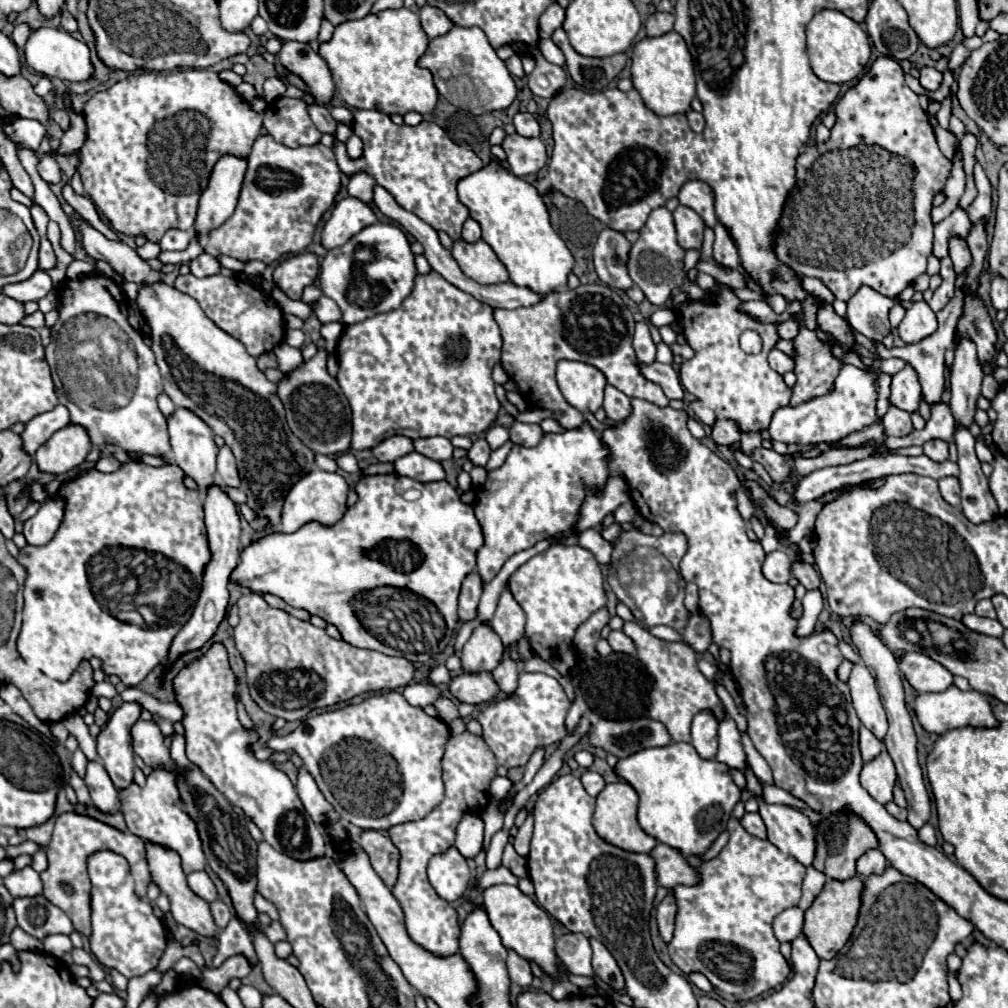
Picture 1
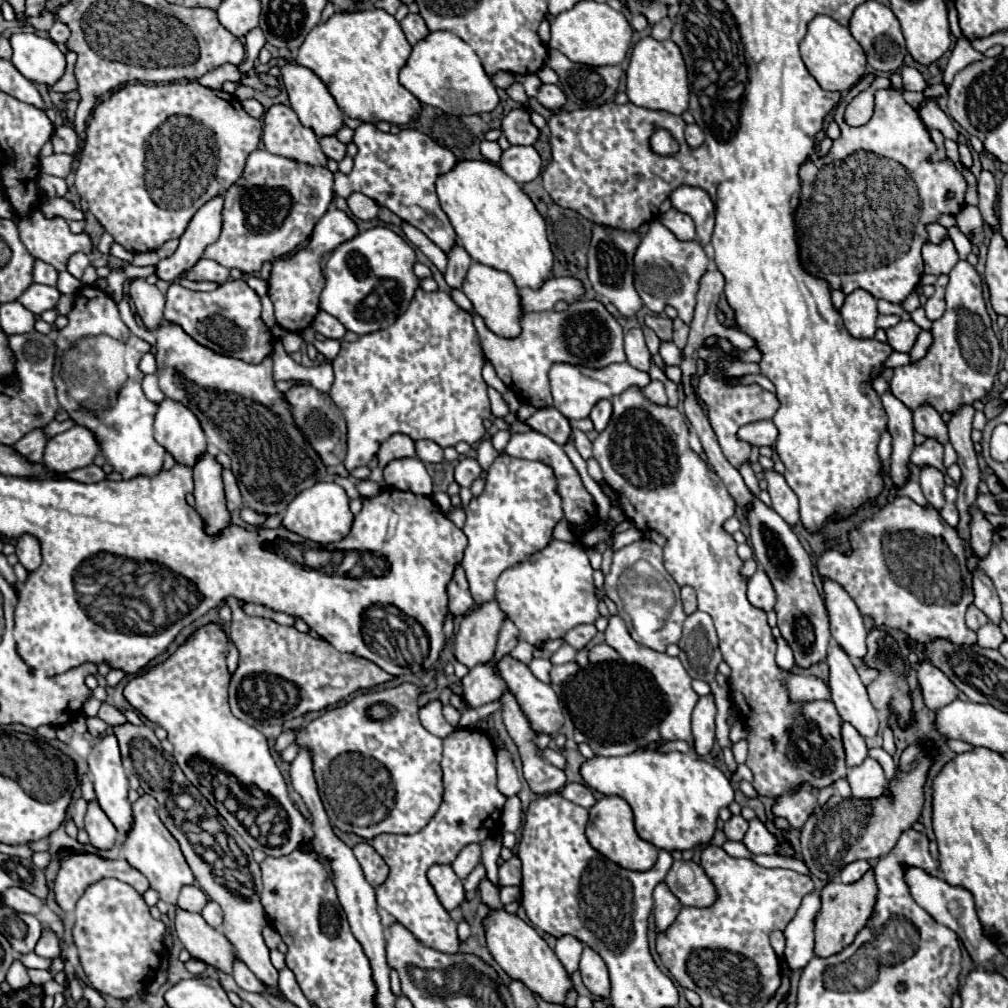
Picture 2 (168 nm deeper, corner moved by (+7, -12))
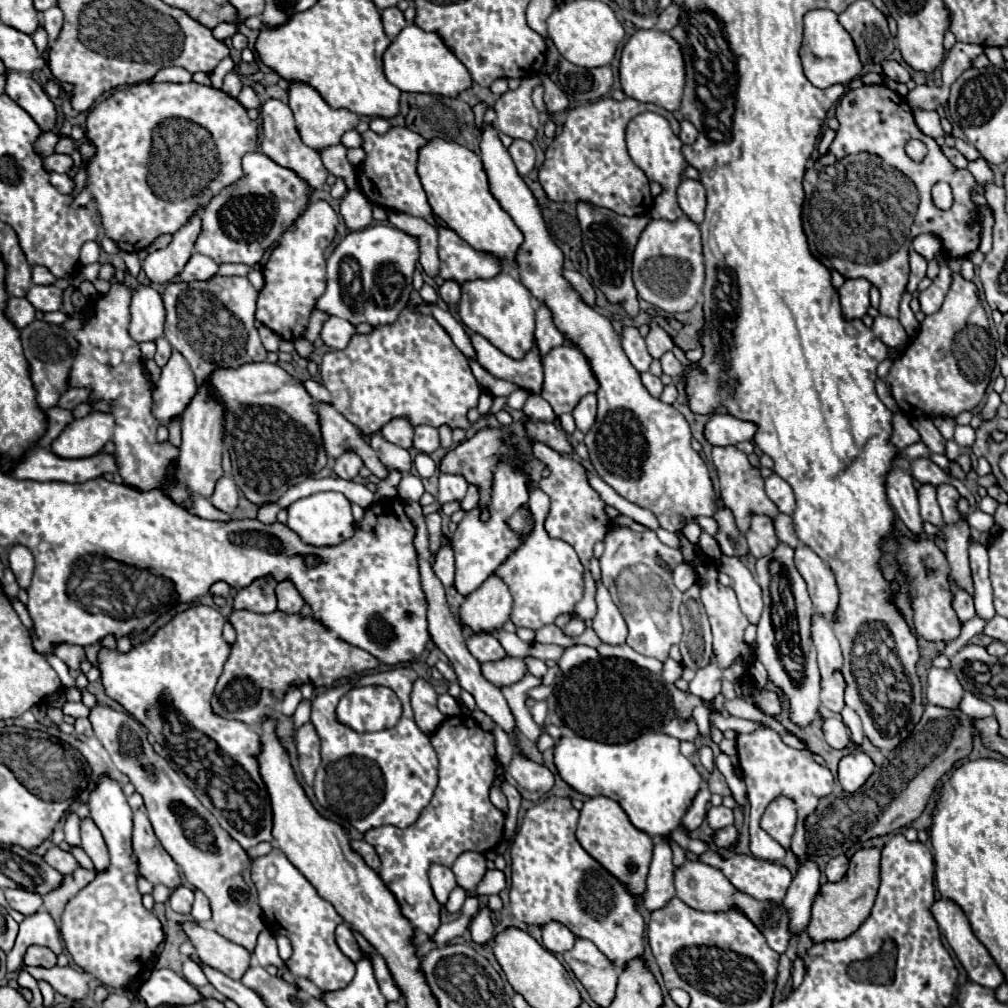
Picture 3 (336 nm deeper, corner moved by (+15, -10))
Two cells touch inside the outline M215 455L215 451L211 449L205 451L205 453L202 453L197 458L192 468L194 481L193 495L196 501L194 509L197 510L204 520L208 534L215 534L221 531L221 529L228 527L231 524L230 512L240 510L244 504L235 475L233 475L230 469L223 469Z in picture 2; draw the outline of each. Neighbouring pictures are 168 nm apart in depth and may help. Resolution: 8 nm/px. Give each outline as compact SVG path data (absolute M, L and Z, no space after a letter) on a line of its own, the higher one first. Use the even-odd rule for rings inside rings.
M211 449L205 451L192 468L193 495L196 501L194 509L204 520L208 534L215 534L231 524L222 478L224 469L215 455L215 451Z
M224 469L223 474L224 492L226 497L226 507L231 511L240 510L244 501L242 501L242 493L239 490L237 479L230 469Z

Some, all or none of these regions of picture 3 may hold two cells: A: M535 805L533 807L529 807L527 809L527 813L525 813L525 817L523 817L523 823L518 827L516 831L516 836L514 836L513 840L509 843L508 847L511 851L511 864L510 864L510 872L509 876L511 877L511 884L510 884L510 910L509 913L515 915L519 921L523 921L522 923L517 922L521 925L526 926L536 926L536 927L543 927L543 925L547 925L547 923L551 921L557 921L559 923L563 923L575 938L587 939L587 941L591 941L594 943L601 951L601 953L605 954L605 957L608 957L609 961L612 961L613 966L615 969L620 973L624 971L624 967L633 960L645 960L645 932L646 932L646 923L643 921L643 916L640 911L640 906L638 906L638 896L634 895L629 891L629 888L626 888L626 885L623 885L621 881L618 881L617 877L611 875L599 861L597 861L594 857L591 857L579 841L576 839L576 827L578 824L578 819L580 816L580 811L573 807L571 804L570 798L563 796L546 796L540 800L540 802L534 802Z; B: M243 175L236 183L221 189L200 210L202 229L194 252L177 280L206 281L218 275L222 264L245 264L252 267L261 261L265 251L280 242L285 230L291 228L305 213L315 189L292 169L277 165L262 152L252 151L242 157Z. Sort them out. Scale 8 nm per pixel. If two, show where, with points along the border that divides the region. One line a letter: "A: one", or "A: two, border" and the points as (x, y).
A: one
B: two, border (194, 252), (200, 252), (208, 256), (219, 266)

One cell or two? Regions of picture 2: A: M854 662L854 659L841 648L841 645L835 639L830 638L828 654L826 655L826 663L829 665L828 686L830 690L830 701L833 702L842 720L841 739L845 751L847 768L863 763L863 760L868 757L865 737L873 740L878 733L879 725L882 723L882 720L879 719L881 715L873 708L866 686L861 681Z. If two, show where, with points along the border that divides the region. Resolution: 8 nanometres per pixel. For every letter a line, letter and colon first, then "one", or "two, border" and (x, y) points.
A: two, border (842, 722), (848, 722), (864, 738)

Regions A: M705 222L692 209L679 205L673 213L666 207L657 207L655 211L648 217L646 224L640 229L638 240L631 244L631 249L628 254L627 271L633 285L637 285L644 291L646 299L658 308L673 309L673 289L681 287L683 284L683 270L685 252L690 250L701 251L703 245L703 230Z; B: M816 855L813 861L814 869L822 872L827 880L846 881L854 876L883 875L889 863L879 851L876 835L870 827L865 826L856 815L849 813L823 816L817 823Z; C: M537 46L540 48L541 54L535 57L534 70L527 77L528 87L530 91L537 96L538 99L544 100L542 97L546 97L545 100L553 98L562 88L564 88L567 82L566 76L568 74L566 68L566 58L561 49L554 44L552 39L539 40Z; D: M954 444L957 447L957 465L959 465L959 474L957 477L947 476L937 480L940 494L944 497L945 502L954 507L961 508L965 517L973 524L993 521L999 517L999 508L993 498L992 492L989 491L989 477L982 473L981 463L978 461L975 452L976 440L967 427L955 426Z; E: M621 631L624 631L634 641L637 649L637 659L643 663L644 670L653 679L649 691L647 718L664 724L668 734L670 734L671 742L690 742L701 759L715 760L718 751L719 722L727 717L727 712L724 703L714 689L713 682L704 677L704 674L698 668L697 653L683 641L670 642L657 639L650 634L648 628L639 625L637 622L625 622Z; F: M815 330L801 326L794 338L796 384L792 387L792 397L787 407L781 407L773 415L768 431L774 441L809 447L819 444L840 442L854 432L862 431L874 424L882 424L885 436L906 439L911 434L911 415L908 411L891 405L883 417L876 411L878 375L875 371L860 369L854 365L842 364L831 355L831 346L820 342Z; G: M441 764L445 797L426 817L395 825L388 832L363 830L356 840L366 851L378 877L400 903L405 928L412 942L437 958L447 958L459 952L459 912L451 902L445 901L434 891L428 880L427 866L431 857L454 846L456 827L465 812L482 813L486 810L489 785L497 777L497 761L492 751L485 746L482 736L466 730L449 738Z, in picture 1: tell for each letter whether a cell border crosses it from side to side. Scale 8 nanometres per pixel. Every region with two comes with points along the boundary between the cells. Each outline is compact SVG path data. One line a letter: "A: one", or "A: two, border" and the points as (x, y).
A: two, border (673, 213), (672, 220), (677, 244), (684, 252)
B: two, border (877, 848), (868, 849), (856, 861), (855, 868), (858, 874)
C: two, border (541, 53), (550, 62), (563, 67)
D: two, border (957, 477), (960, 488), (960, 507)
E: two, border (718, 722), (708, 711), (702, 710), (690, 722), (689, 741)
F: two, border (843, 364), (828, 392), (794, 405), (789, 404)
G: two, border (387, 832), (391, 842), (399, 851), (397, 879), (392, 889)

